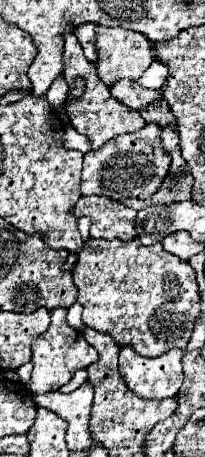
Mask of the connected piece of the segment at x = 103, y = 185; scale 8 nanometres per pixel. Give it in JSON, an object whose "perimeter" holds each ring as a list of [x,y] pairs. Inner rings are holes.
{"perimeter":[[[145,125],[135,133],[117,135],[115,139],[107,141],[97,151],[85,153],[83,173],[81,173],[81,193],[83,195],[105,195],[111,199],[147,199],[149,195],[159,189],[165,173],[169,169],[169,155],[163,151],[159,141],[159,125]]]}

